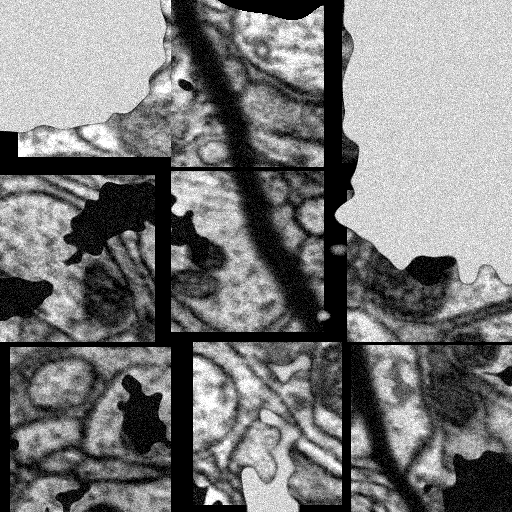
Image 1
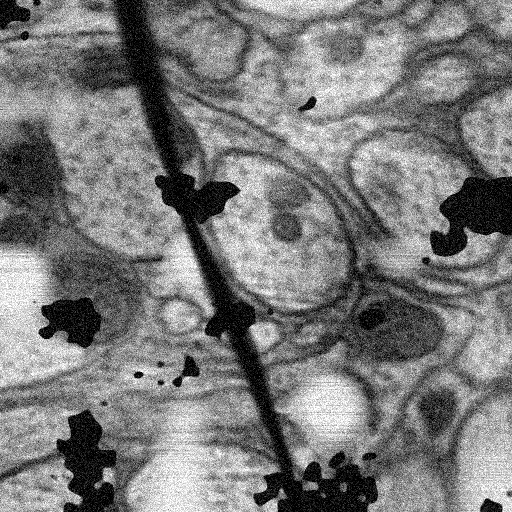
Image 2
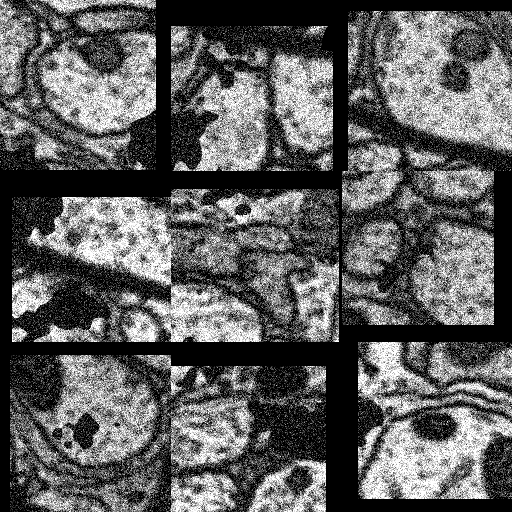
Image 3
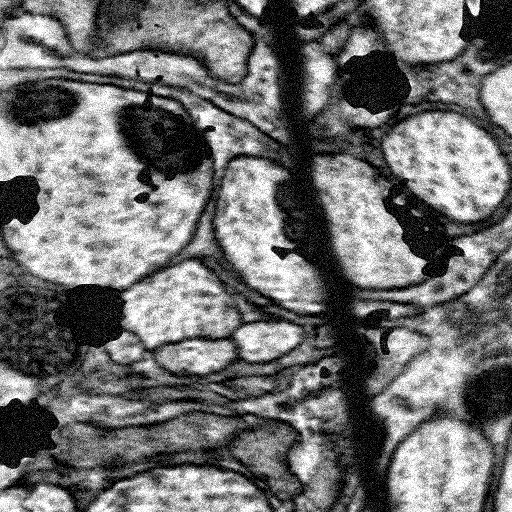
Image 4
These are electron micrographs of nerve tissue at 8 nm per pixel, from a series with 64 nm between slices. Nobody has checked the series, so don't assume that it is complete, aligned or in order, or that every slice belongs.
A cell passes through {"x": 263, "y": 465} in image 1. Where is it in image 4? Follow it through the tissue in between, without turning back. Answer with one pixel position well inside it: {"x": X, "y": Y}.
{"x": 167, "y": 4}

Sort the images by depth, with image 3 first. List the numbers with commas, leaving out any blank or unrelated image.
3, 1, 2, 4

